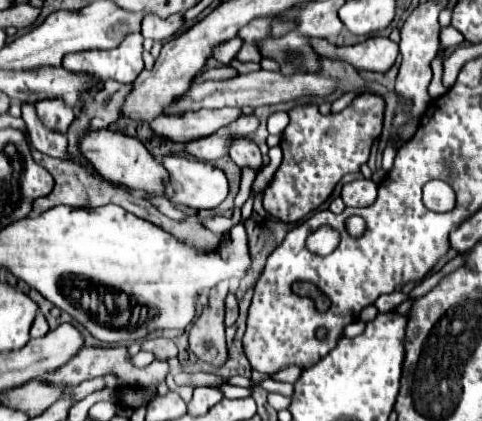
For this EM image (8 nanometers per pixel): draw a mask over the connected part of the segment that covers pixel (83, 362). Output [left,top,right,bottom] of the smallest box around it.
[49,347,169,387]

